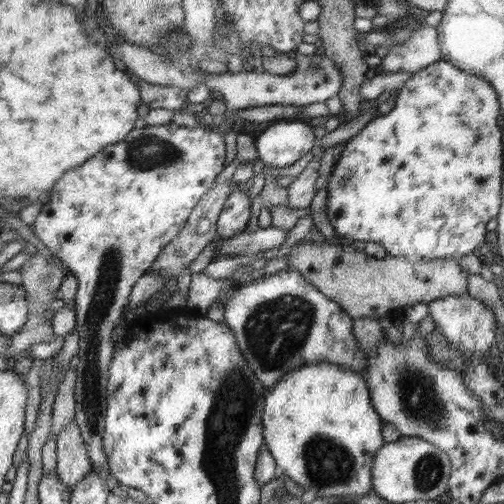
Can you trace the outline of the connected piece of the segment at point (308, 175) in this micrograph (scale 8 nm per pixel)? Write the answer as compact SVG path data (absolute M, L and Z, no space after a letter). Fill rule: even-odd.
M315 157L304 168L298 177L287 186L288 191L288 209L309 210L311 202L316 195L316 180L318 180L320 168L320 158Z

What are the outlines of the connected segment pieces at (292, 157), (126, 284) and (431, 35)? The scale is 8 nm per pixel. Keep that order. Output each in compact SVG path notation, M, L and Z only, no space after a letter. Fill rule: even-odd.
M306 119L275 121L255 140L258 165L292 166L314 148L314 133Z
M170 122L166 125L162 126L148 126L145 125L143 128L134 128L134 130L130 133L129 136L127 136L124 139L124 142L121 142L120 144L110 144L110 148L106 148L106 150L102 150L102 152L98 152L98 156L94 156L94 160L88 159L86 160L86 164L80 164L80 166L77 167L72 167L72 170L69 170L66 172L66 174L62 175L62 178L58 180L56 183L56 186L52 187L51 194L50 194L50 201L47 204L43 204L42 209L40 210L40 213L38 214L38 217L36 218L36 222L34 222L34 235L36 235L36 238L44 244L44 247L47 248L47 250L54 254L66 268L78 279L78 290L76 292L75 298L72 301L72 304L74 304L74 309L76 309L76 328L74 332L78 332L78 336L80 336L80 343L79 343L79 349L78 349L78 356L79 356L79 363L76 366L76 382L75 382L75 398L76 398L76 412L75 412L75 421L76 424L80 427L80 434L82 435L82 439L84 439L84 443L86 443L86 450L88 452L88 456L90 460L92 460L92 464L95 468L102 468L102 470L109 470L108 468L108 461L106 461L106 452L104 451L104 440L102 440L102 436L104 435L105 432L105 416L108 414L108 384L109 384L109 370L110 370L110 359L113 358L114 354L114 349L115 346L112 344L110 341L110 335L112 335L112 331L116 326L116 320L120 318L120 316L123 316L125 314L125 308L128 305L128 302L130 300L130 293L132 290L132 286L140 280L140 278L143 278L145 274L150 270L150 268L155 264L155 261L158 260L158 256L161 254L162 251L165 250L166 246L170 245L172 241L177 239L179 236L179 233L182 231L182 228L185 228L185 225L188 223L189 217L192 215L193 209L199 204L200 200L204 197L206 192L208 192L208 188L212 186L212 182L214 180L217 180L217 176L221 174L222 171L224 171L224 162L226 162L226 146L224 146L224 138L222 138L222 134L220 134L220 129L215 130L212 132L212 130L204 130L204 126L200 126L197 128L190 128L184 127L184 126L179 126L174 124L173 122Z
M422 25L412 32L412 36L404 42L404 44L398 44L394 48L387 52L386 56L382 57L380 73L390 72L418 72L435 62L438 62L441 58L440 42L436 27Z

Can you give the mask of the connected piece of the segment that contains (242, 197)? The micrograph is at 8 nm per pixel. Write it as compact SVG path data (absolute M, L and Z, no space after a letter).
M239 184L225 202L224 209L217 220L217 235L222 240L241 236L248 227L252 216L248 191Z

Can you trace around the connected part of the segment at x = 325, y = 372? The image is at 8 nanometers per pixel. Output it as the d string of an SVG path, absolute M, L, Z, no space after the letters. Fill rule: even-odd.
M330 362L306 364L288 372L277 384L265 387L264 401L264 446L270 449L280 472L306 490L309 498L374 493L373 460L387 442L384 421L372 406L363 375Z

